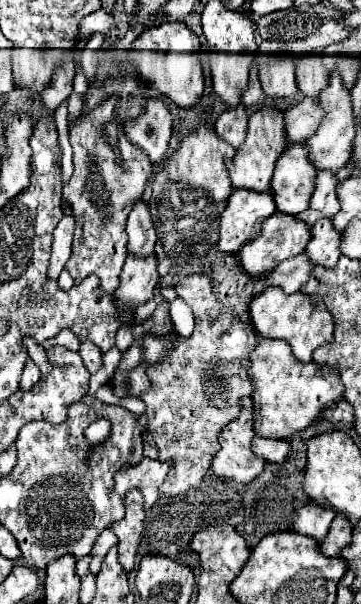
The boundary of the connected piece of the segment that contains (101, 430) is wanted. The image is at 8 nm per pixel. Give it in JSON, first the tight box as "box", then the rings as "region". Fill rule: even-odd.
{"box":[85,419,109,445],"region":[[[97,419],[85,429],[85,437],[89,441],[93,441],[93,445],[97,441],[103,441],[107,435],[109,435],[109,421],[105,421],[105,419]]]}

